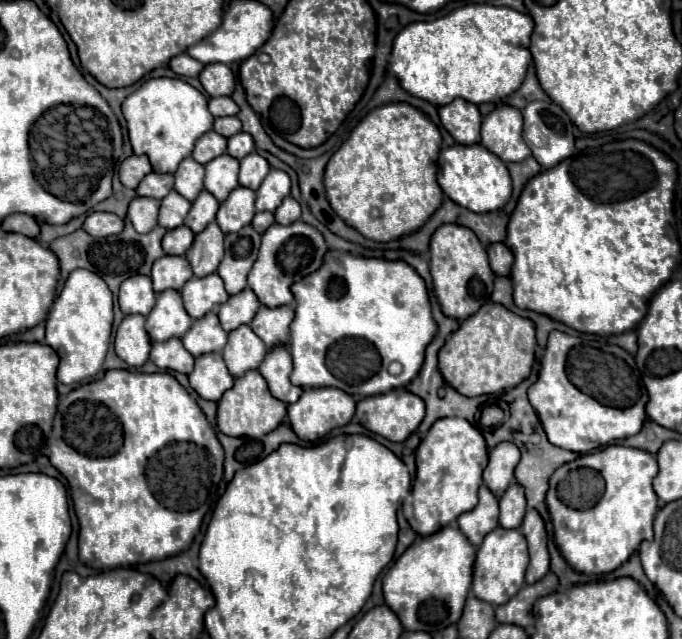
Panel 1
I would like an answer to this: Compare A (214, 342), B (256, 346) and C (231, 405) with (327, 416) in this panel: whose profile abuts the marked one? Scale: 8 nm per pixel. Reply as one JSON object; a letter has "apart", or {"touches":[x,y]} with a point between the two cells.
{"A":"apart","B":"apart","C":{"touches":[286,413]}}

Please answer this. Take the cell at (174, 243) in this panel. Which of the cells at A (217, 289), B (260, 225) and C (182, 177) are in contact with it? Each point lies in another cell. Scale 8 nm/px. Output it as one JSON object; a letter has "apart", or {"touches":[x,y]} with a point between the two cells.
{"A":"apart","B":"apart","C":"apart"}

